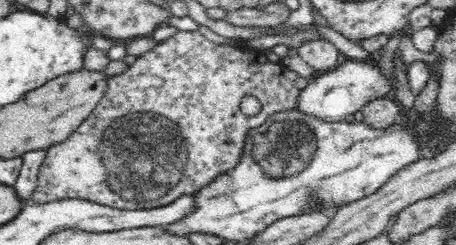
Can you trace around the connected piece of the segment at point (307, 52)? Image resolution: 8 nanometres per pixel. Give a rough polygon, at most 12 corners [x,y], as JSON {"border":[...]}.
{"border":[[314,40],[297,50],[309,67],[323,73],[343,60],[329,40]]}

